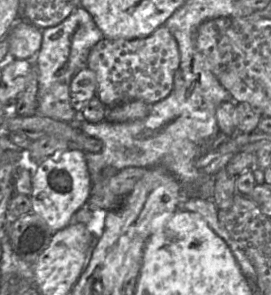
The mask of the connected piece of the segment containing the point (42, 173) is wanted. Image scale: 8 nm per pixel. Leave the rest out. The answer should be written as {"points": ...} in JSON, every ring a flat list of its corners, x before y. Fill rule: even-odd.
{"points":[[65,150,60,154,46,158,38,166,32,164,31,176,32,192,30,201,32,212,45,221,52,233,71,224,75,212,86,205,92,188,85,152]]}

